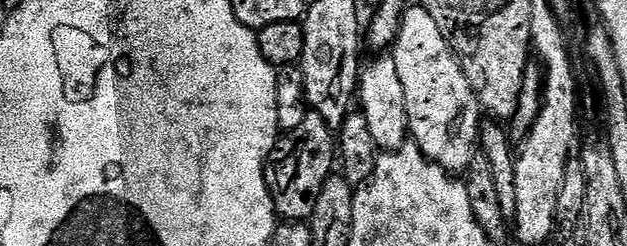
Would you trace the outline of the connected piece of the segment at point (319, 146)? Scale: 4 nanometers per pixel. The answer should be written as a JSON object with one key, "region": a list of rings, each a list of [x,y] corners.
{"region":[[[317,117],[302,118],[293,131],[284,132],[265,157],[265,184],[273,202],[273,210],[285,219],[307,221],[313,216],[315,201],[335,167],[335,139]]]}

